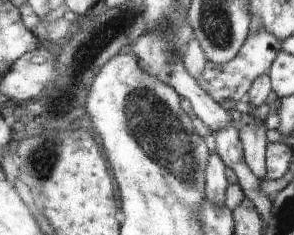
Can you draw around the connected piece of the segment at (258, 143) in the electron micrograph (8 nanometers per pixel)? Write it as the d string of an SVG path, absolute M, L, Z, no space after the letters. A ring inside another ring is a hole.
M252 118L246 126L240 126L240 141L242 142L244 161L250 172L258 178L258 182L269 180L266 169L267 128L262 120Z

